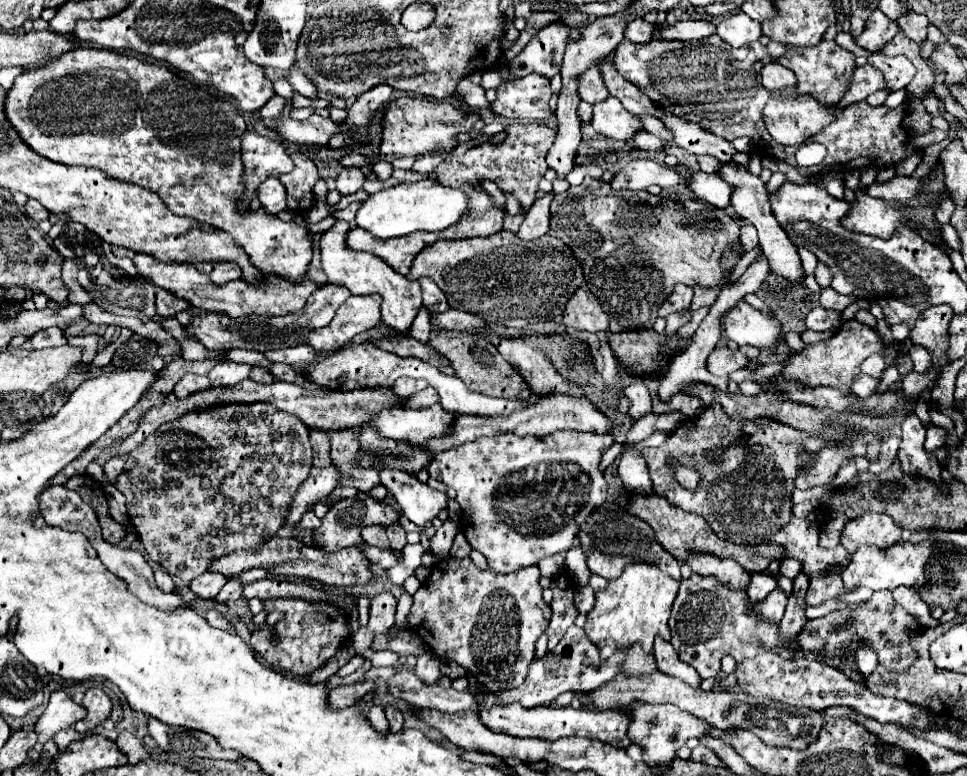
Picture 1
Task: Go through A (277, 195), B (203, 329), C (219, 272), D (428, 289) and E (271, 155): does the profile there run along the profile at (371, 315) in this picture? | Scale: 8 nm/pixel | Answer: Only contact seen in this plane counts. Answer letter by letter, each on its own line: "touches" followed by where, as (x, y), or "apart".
A: apart
B: touches (328, 323)
C: apart
D: apart
E: apart

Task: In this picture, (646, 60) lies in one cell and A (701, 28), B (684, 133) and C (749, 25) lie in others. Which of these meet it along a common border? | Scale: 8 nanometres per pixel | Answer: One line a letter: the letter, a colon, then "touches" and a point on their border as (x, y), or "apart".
A: touches (683, 41)
B: touches (695, 123)
C: touches (732, 45)

